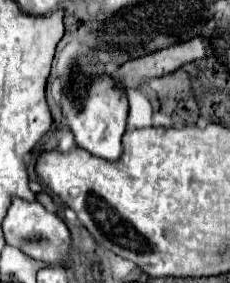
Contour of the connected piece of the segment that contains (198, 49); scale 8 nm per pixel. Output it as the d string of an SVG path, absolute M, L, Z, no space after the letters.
M194 37L184 43L176 43L170 47L164 47L156 53L132 59L124 63L112 77L122 83L124 87L132 87L136 81L140 85L142 77L162 77L166 73L172 73L180 69L186 63L192 63L196 59L204 57L204 45L200 37Z

